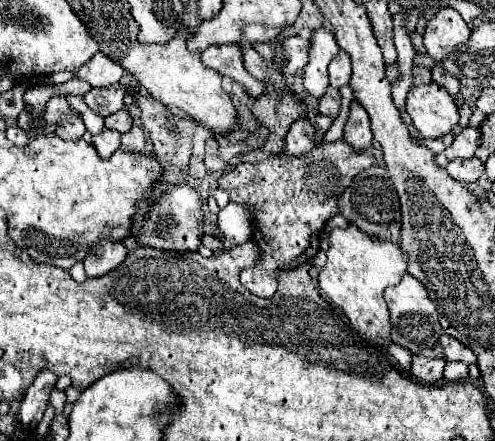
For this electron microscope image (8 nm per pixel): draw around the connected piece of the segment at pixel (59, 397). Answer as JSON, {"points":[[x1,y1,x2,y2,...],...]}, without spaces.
{"points":[[53,389,53,391,49,393,49,405,51,405,51,407,55,407,55,411,57,411,57,413,59,413,59,411,63,411,63,407,65,407,65,399,67,399,65,391]]}

